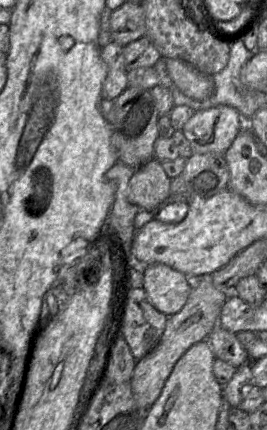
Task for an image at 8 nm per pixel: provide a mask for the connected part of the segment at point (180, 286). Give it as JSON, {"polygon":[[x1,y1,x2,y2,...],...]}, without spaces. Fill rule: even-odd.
{"polygon":[[165,264,145,266,143,288,150,303,167,317,179,312,191,292,191,279]]}

